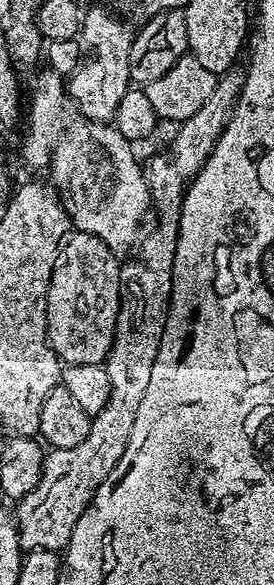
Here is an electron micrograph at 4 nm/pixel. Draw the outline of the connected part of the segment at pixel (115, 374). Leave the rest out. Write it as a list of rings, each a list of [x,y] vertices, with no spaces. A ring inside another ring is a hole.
[[[237,68],[220,75],[211,96],[207,96],[207,104],[203,104],[203,108],[199,108],[199,112],[195,112],[195,116],[191,116],[176,127],[177,135],[174,136],[169,151],[166,154],[157,154],[149,163],[147,161],[144,163],[145,178],[149,181],[151,206],[156,213],[158,210],[161,215],[158,216],[153,231],[150,234],[148,231],[140,239],[135,250],[138,258],[134,262],[128,263],[126,261],[121,267],[121,275],[119,276],[121,307],[117,317],[117,331],[113,337],[113,348],[103,363],[107,376],[113,385],[111,396],[107,400],[103,412],[92,415],[87,440],[83,440],[83,444],[75,444],[75,448],[50,449],[45,455],[39,484],[35,484],[35,488],[31,488],[31,492],[27,492],[27,496],[23,496],[16,503],[17,535],[21,541],[22,551],[64,551],[71,540],[71,532],[75,528],[79,516],[83,516],[83,512],[91,504],[99,484],[103,484],[103,480],[107,480],[107,476],[111,476],[111,468],[115,468],[115,464],[119,464],[119,456],[123,456],[123,452],[127,448],[127,440],[131,436],[131,427],[135,425],[135,412],[139,412],[139,404],[143,401],[143,392],[147,392],[147,384],[151,381],[151,368],[155,368],[155,356],[159,356],[159,344],[167,324],[169,297],[173,294],[173,261],[177,247],[177,222],[181,219],[181,205],[185,199],[185,191],[189,183],[193,181],[194,176],[200,172],[201,165],[211,156],[219,136],[225,131],[225,126],[233,114],[233,105],[237,103],[244,79],[244,73]]]

